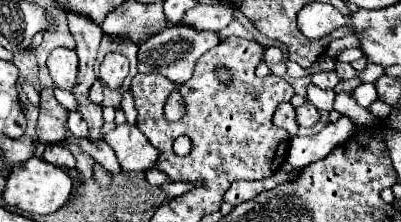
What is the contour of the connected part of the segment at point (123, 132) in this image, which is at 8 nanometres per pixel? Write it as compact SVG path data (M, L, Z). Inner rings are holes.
M116 125L104 137L104 141L116 151L124 171L146 171L154 167L154 161L158 159L158 151L150 145L142 131L138 131L136 125Z

